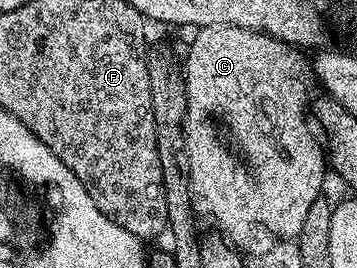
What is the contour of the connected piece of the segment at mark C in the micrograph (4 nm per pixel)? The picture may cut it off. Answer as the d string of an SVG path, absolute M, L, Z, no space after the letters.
M214 25L213 27L205 27L204 29L199 29L196 32L196 37L192 39L191 46L187 49L187 62L184 60L181 65L181 70L183 73L183 90L187 96L187 116L183 119L183 138L187 144L187 154L189 155L189 175L191 176L191 208L192 212L200 219L205 219L209 223L217 225L216 229L230 244L234 245L235 248L246 251L246 249L251 248L257 237L273 237L272 240L275 241L289 241L298 238L299 232L301 231L301 222L305 219L305 211L309 211L309 207L313 207L313 203L321 195L321 190L319 189L323 185L323 165L325 169L325 149L322 144L319 145L315 142L315 137L311 134L312 126L309 124L307 126L307 121L303 118L303 108L308 108L309 97L307 101L307 85L303 81L311 81L313 77L312 70L310 68L303 69L303 57L304 54L300 52L298 48L292 47L284 43L284 41L279 41L275 37L270 37L267 33L258 33L252 29L246 29L245 27L229 27L228 25Z

